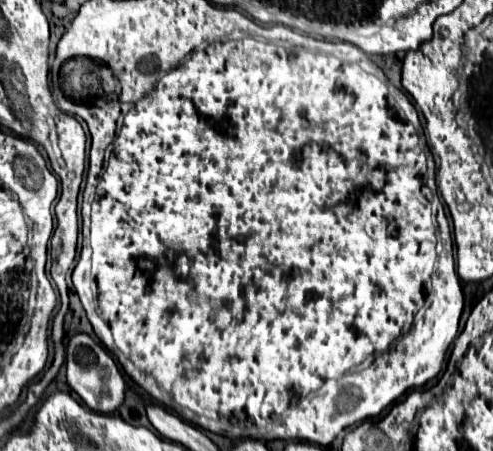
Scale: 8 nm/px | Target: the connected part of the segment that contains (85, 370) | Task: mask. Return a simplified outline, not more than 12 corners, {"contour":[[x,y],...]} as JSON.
{"contour":[[69,339],[67,383],[89,409],[113,413],[125,379],[101,343]]}

